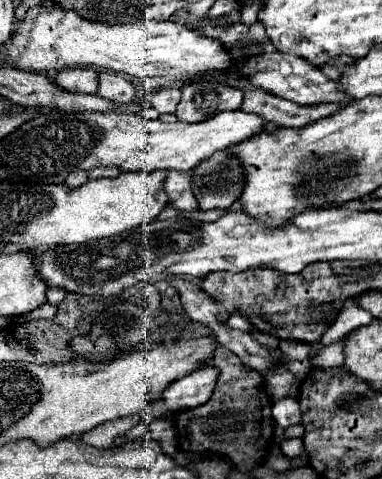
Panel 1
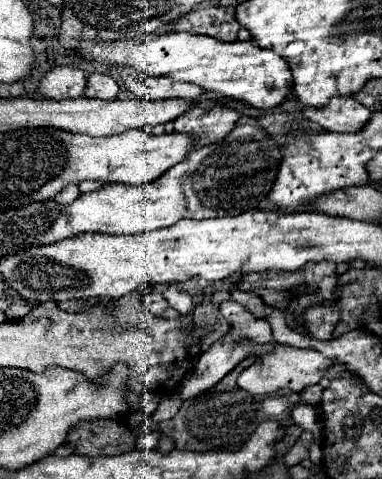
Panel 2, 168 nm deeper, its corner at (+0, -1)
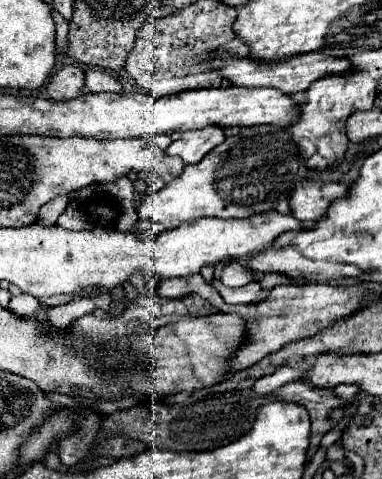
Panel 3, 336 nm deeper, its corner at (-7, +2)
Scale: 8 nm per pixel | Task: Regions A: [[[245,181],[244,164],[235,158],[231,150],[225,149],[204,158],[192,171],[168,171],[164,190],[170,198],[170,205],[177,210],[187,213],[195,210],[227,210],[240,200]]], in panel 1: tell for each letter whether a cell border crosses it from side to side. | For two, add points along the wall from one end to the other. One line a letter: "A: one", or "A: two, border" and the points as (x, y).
A: two, border (192, 171), (190, 181), (191, 193), (196, 200), (198, 209)

